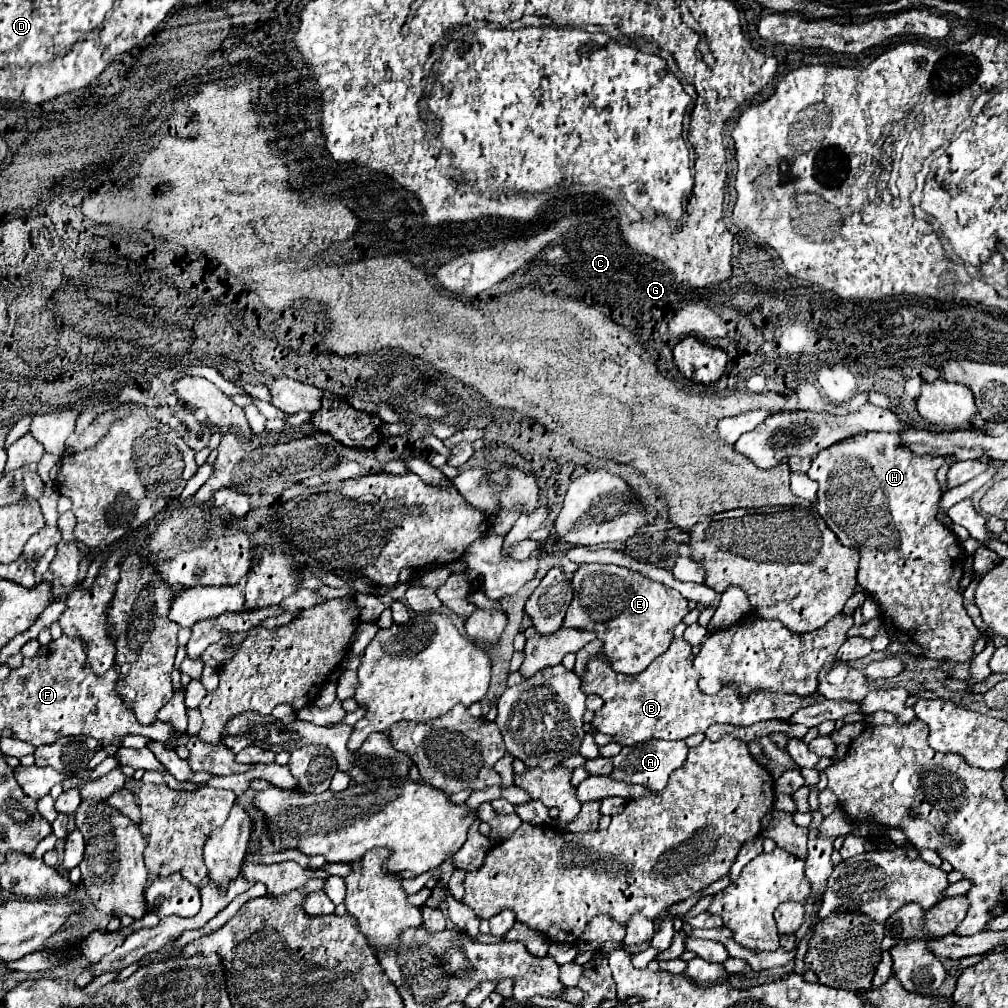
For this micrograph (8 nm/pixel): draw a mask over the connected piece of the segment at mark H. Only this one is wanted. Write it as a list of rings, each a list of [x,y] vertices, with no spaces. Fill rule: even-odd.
[[[861,432],[821,450],[807,472],[819,484],[817,512],[845,546],[857,546],[861,560],[857,570],[859,586],[879,604],[881,618],[907,634],[925,658],[947,662],[969,662],[973,646],[981,636],[979,628],[963,608],[959,582],[963,578],[963,548],[957,536],[937,520],[937,502],[941,488],[935,478],[943,462],[955,462],[943,456],[915,456],[899,446],[901,438],[887,432]]]

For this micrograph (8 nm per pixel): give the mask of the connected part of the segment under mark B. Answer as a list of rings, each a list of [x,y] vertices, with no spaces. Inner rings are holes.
[[[675,638],[667,652],[657,656],[641,674],[615,674],[613,668],[599,656],[591,656],[587,672],[581,680],[583,692],[599,694],[605,704],[595,712],[593,726],[613,736],[621,746],[637,744],[649,738],[663,740],[683,740],[691,734],[705,732],[711,724],[731,724],[731,726],[751,726],[759,720],[787,720],[795,710],[809,704],[807,696],[769,696],[769,692],[753,692],[747,702],[741,702],[737,688],[729,686],[723,692],[707,696],[697,688],[697,672],[689,662],[691,646],[683,638]],[[679,734],[679,736],[677,736]]]

